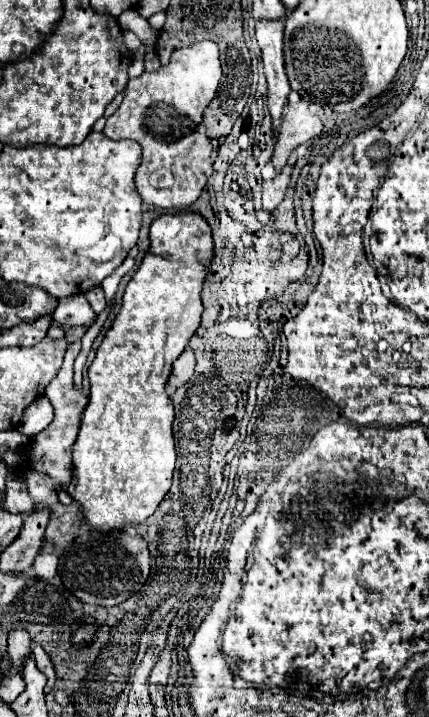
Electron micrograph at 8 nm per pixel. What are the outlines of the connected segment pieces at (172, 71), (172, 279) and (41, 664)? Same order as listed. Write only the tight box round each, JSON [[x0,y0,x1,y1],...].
[[104,42,222,208],[68,212,212,530],[32,642,56,692]]

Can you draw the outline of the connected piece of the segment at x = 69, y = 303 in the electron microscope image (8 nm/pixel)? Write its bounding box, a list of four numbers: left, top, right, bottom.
[52,294,96,327]

